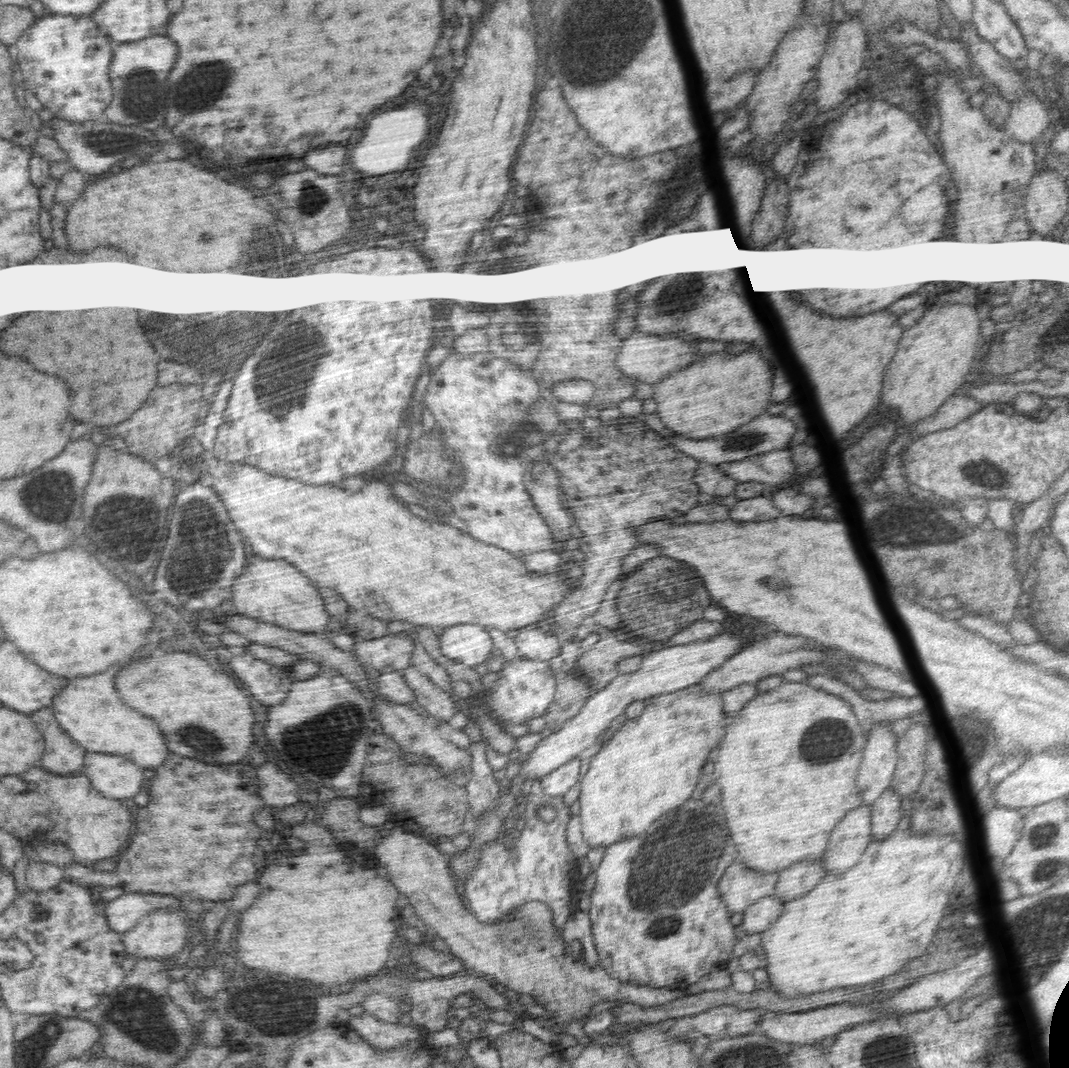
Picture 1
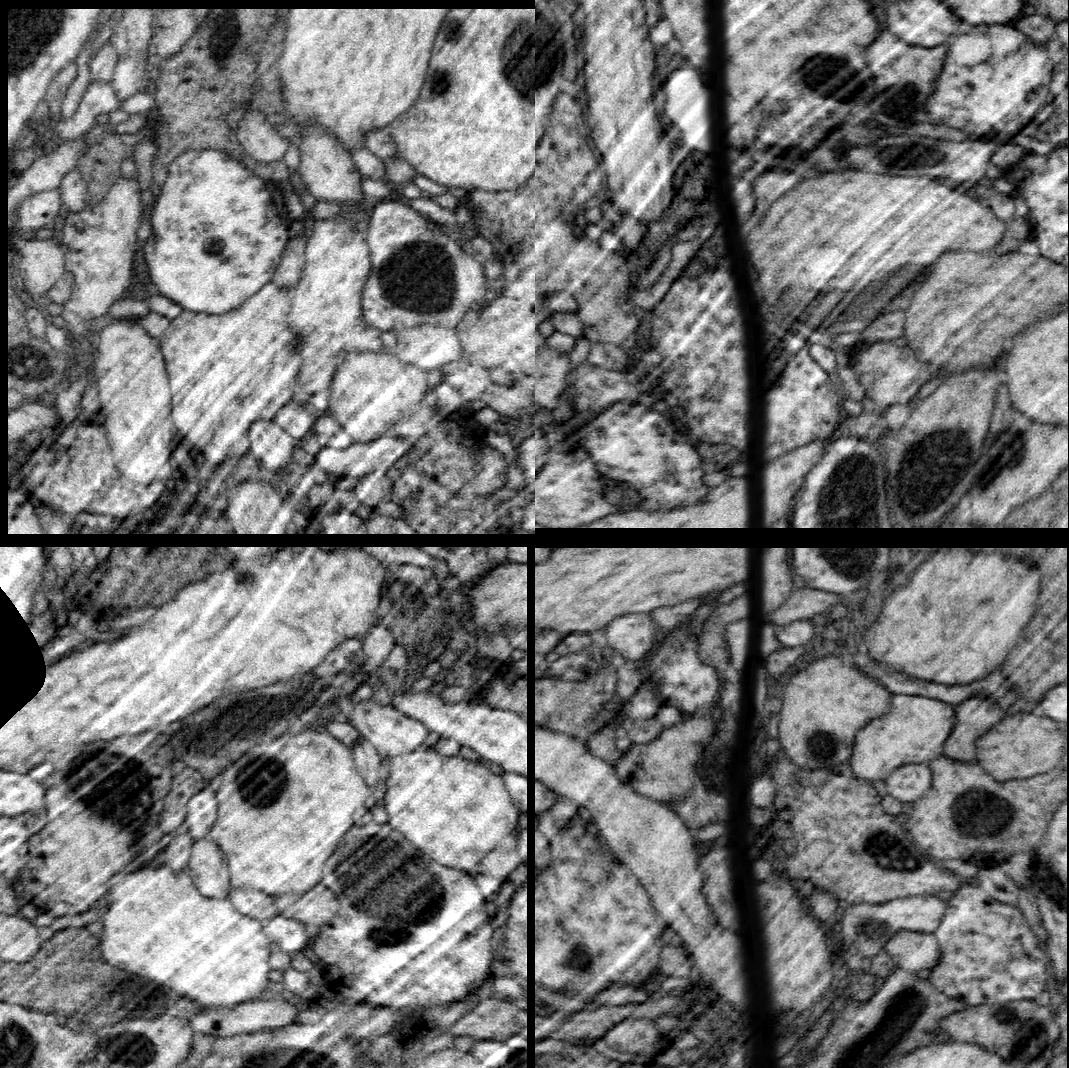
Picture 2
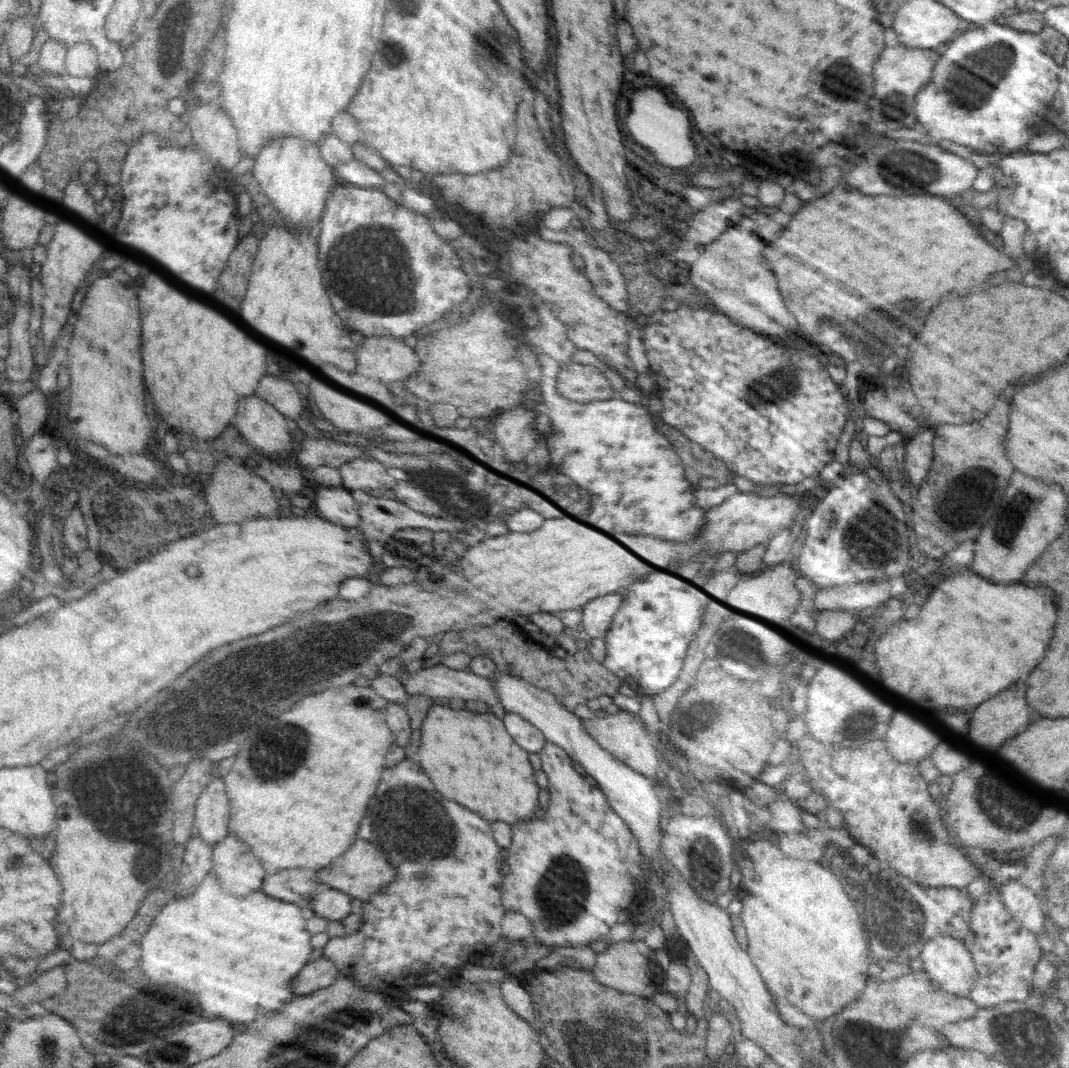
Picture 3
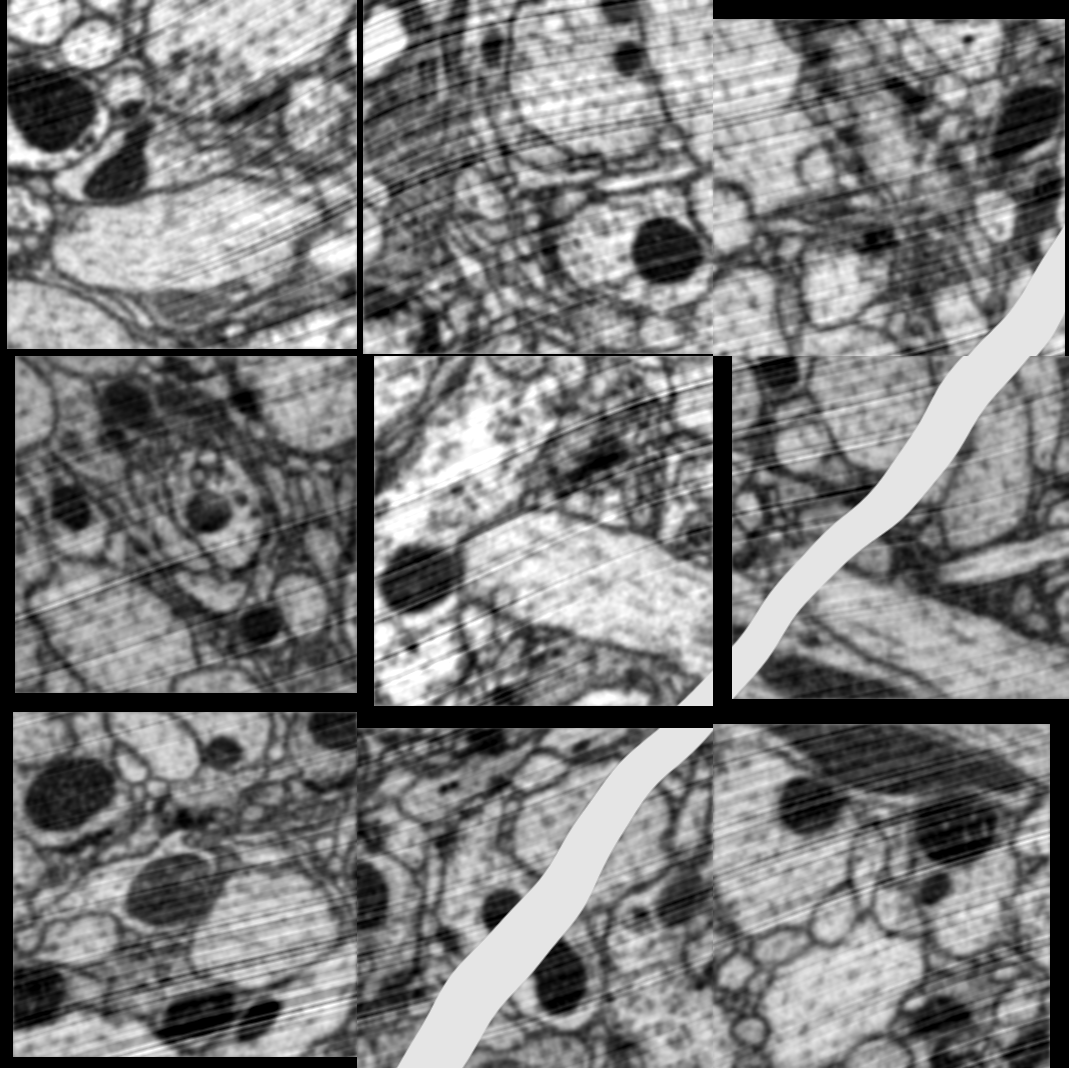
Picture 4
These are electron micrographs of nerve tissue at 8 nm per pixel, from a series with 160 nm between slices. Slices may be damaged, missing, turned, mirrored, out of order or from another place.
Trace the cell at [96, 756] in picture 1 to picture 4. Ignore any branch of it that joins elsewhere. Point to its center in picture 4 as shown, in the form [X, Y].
[133, 770]

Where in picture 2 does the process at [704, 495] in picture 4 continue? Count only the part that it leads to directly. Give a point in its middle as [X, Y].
[374, 489]

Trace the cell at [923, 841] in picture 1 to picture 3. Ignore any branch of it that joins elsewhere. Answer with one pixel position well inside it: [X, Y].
[246, 957]

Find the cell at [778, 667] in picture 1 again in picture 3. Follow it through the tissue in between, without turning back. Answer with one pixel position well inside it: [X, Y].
[444, 682]

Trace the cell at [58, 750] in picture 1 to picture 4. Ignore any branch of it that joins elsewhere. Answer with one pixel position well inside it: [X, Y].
[62, 686]

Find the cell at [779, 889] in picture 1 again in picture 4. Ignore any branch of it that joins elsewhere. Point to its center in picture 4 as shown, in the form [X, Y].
[770, 949]

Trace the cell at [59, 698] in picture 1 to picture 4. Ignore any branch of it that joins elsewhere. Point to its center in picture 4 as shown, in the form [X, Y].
[164, 741]

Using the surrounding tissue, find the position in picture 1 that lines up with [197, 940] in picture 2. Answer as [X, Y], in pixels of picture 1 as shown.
[824, 941]

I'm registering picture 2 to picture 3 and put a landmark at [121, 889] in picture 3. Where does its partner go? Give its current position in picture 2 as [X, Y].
[105, 881]

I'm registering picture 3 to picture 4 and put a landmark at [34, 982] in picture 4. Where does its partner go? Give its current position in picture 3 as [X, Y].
[1014, 1024]

